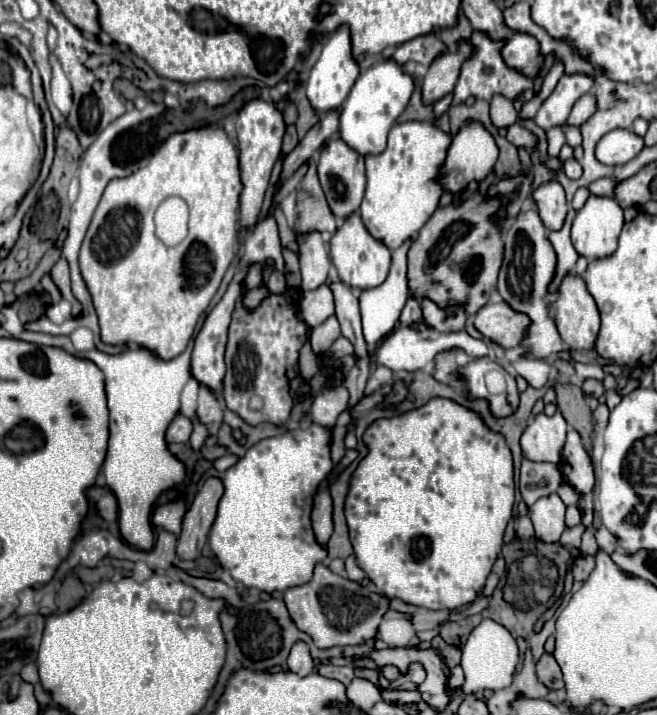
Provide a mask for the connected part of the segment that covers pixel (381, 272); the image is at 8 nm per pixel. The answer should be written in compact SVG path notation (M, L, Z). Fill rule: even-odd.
M352 213L350 217L346 217L342 227L336 229L336 233L332 235L330 257L332 257L334 267L338 269L340 281L358 289L380 285L386 279L388 269L390 269L390 249L380 239L374 239L366 231L358 213Z

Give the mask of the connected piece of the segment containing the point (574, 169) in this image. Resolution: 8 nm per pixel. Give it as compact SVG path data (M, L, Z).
M574 157L562 161L562 169L564 169L566 177L570 177L570 179L578 179L582 175L582 167L580 167L580 163Z

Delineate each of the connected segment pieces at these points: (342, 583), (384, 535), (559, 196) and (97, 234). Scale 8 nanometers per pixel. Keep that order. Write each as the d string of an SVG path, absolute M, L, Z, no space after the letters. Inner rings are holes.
M322 563L316 565L310 583L286 589L284 601L290 617L296 621L296 627L308 633L320 649L360 645L368 639L376 639L378 627L390 609L388 597L366 591L360 583L336 575Z
M436 397L436 399L430 399L426 405L422 405L418 409L400 413L400 415L390 417L390 419L376 419L364 431L362 441L368 447L368 455L358 463L356 471L352 473L350 489L348 489L346 505L344 505L346 521L348 521L348 529L350 529L350 541L352 541L358 565L364 569L364 573L370 577L370 581L378 587L378 591L388 595L388 597L402 599L406 603L420 605L420 607L426 607L426 609L450 609L450 611L472 603L478 597L478 591L484 587L496 557L500 555L504 531L506 531L508 521L512 519L514 465L512 465L512 453L506 445L504 435L494 433L492 429L488 429L486 423L482 421L482 417L476 411L472 411L464 405L458 405L452 399Z
M546 183L532 191L532 197L538 203L538 213L544 225L548 229L560 229L568 211L564 189L558 183Z
M214 125L170 135L160 149L132 164L131 175L108 183L80 249L80 271L92 295L104 343L124 345L134 341L166 361L186 349L198 317L210 305L230 261L234 259L240 193L238 147L224 127ZM168 197L182 197L190 207L188 237L174 247L166 247L154 235L152 219L156 207Z

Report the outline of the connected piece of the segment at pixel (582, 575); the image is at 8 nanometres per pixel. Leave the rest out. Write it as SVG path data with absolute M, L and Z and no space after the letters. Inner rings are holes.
M580 555L570 568L571 572L574 573L574 579L580 582L586 581L590 577L594 565L596 565L596 559L592 555Z

